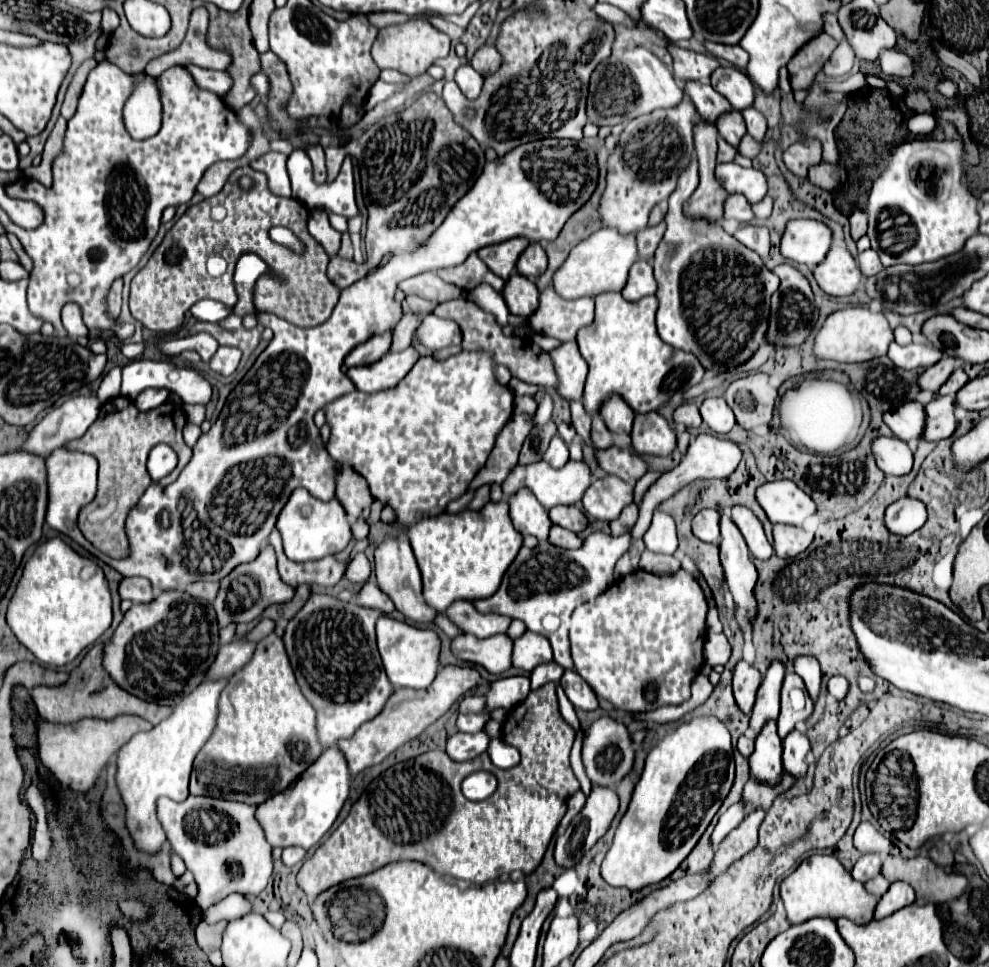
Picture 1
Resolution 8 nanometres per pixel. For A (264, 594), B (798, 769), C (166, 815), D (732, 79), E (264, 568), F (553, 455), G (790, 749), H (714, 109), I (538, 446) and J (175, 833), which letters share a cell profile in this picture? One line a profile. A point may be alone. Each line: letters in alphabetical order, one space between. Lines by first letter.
A E
B G
C J
D
F
H
I

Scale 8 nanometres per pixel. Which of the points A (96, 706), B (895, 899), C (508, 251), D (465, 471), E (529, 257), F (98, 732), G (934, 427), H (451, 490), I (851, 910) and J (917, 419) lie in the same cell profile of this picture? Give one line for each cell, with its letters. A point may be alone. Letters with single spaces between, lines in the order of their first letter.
A
B
C
D H
E
F
G
I
J

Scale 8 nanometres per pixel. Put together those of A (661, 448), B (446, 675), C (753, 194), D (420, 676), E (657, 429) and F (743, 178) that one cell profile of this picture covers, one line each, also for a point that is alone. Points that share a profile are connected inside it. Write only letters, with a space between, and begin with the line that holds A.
A E
B
C F
D

